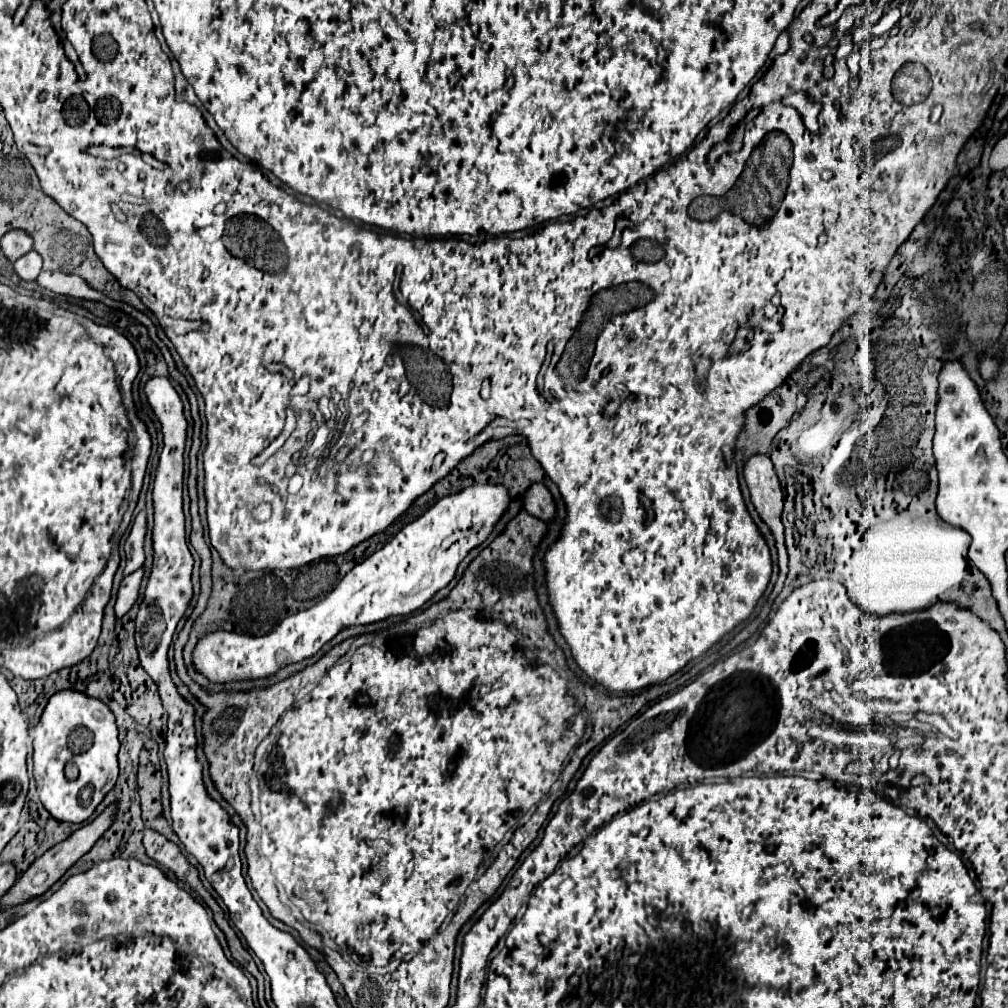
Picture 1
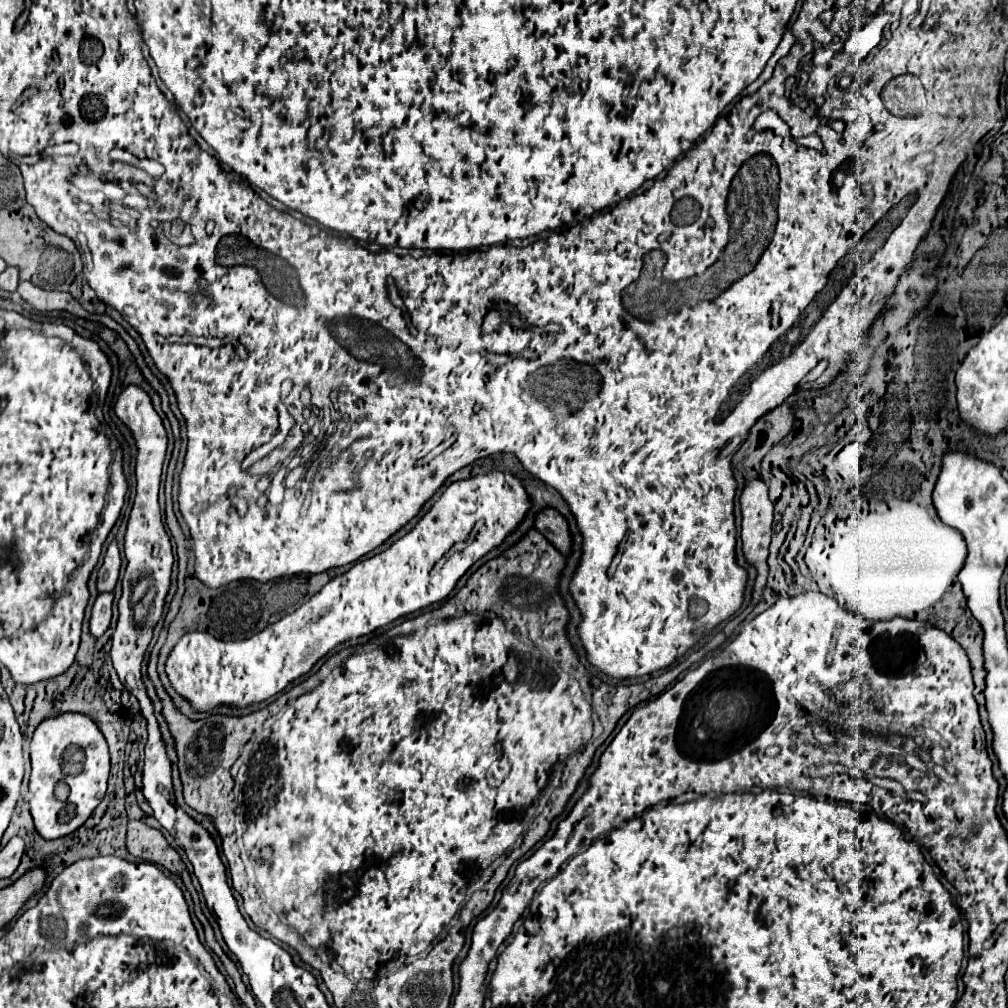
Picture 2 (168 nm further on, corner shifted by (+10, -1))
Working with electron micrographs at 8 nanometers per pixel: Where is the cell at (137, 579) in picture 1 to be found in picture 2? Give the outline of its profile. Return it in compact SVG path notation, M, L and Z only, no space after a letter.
M100 594L92 606L92 616L90 616L90 634L94 638L100 638L108 626L110 626L110 618L112 618L112 600L114 594Z

